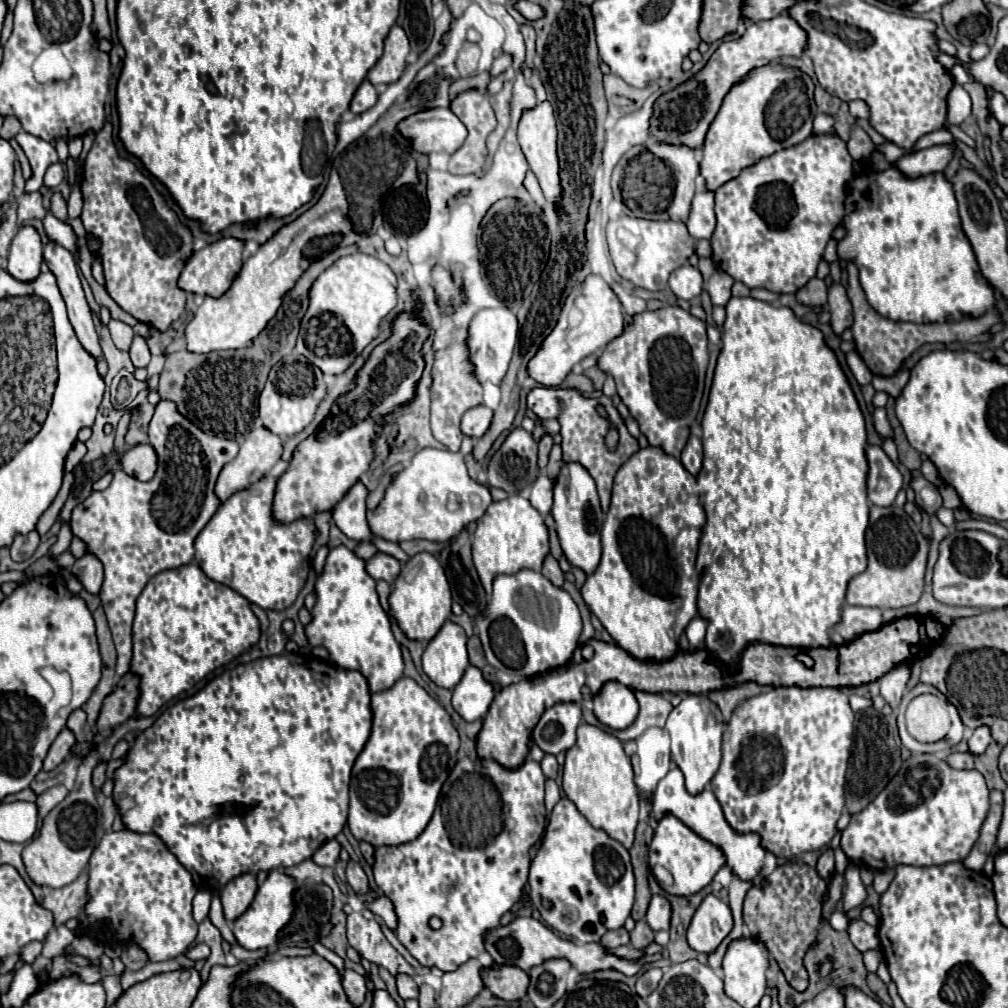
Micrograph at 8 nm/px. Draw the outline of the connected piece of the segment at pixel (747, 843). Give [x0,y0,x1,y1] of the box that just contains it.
[650,766,766,880]

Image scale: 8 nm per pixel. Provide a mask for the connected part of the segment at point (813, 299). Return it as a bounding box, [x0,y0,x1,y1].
[796,276,826,306]

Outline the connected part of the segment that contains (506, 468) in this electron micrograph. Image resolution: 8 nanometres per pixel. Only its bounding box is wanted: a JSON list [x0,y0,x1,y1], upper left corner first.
[488,428,538,494]

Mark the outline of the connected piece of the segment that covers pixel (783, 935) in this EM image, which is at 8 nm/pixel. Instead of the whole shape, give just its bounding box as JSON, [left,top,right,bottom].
[744,864,826,990]

